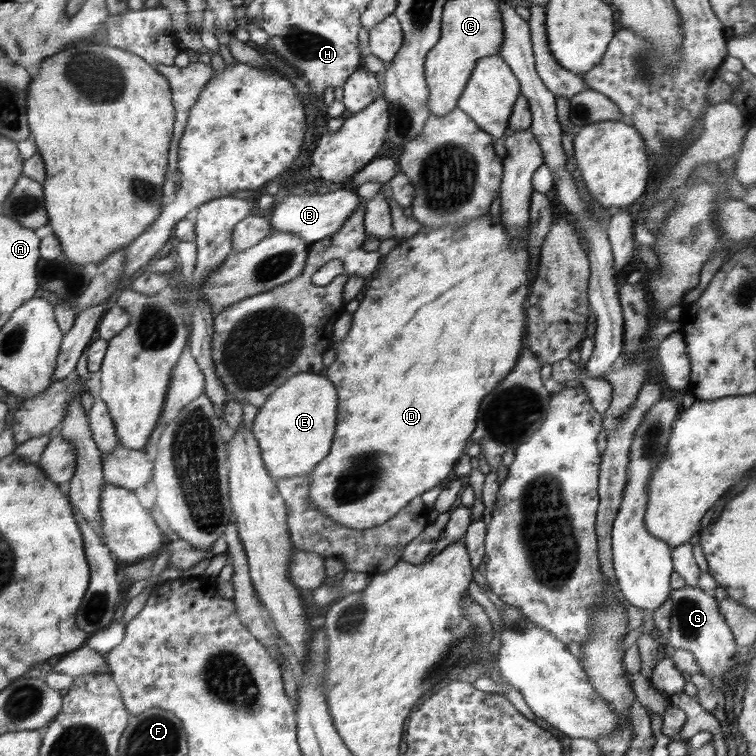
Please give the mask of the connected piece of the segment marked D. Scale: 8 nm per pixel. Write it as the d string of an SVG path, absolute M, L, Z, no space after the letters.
M484 214L476 218L462 228L456 224L446 226L444 230L432 230L432 228L422 228L414 238L408 242L402 242L396 246L390 254L386 255L384 266L381 266L382 278L378 272L378 278L370 280L368 290L363 292L364 302L360 302L358 310L351 314L352 328L346 334L342 342L332 342L331 349L336 353L336 358L332 365L325 370L325 375L332 378L335 384L336 394L338 394L338 418L336 418L336 432L332 440L332 448L328 456L316 464L312 474L308 476L312 480L310 506L326 512L336 524L348 526L348 528L368 529L374 526L383 525L388 522L396 513L402 512L407 504L420 497L426 490L438 486L448 474L454 470L454 464L458 458L464 454L468 436L476 429L476 419L482 400L494 389L502 379L506 377L516 365L522 343L522 332L524 332L524 308L522 302L526 294L530 294L528 284L528 235L520 236L518 242L512 242L508 236L508 228L504 228L502 222L497 223L492 214Z

